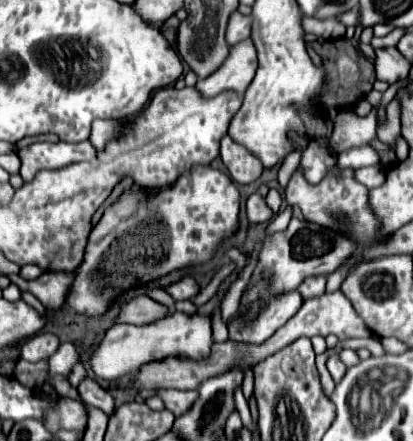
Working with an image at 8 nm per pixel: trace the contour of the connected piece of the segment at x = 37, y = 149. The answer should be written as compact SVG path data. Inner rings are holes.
M90 141L34 143L24 149L18 149L18 157L22 161L22 179L32 181L42 169L60 169L70 165L72 161L90 161L96 157L96 149L90 145Z

